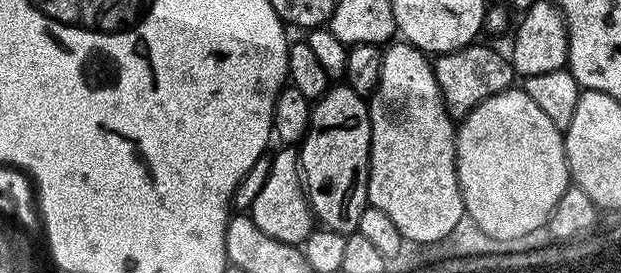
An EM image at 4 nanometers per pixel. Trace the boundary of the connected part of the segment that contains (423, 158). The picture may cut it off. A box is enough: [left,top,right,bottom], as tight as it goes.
[367,40,465,242]

